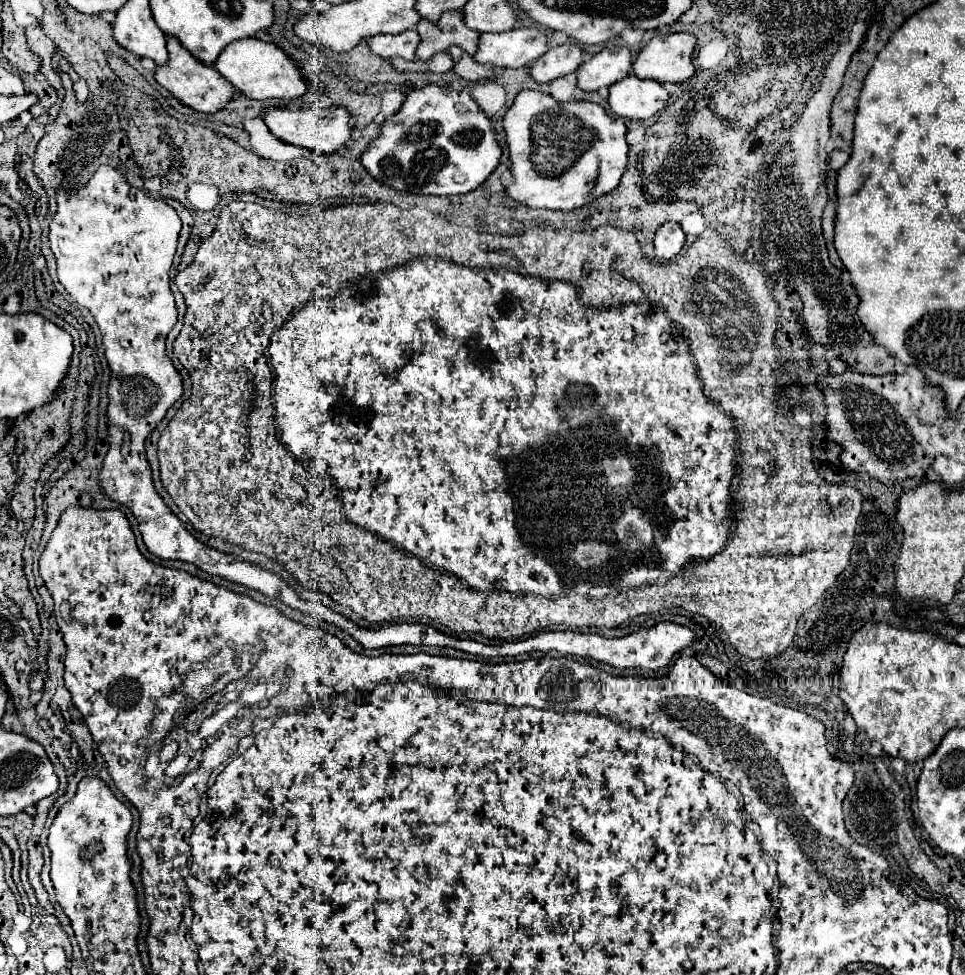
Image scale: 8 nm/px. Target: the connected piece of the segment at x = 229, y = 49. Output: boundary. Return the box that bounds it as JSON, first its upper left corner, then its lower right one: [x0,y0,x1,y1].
[214,38,306,100]

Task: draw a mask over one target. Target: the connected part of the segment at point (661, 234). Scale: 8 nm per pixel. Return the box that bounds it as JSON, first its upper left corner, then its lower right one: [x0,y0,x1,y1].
[654,222,684,262]

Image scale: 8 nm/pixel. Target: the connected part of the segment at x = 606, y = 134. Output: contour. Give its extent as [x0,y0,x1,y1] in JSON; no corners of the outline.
[502,90,628,210]

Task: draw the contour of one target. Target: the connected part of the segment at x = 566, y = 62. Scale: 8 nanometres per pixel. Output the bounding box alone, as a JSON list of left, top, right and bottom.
[530,42,582,84]

